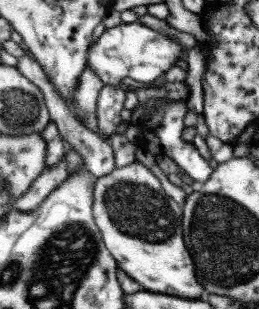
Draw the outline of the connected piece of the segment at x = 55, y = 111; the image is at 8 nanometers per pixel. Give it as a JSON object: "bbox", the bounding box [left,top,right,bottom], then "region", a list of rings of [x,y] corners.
{"bbox":[16,56,115,178],"region":[[[24,56],[19,57],[19,62],[16,65],[16,69],[25,78],[29,78],[42,92],[44,95],[44,100],[49,110],[50,122],[52,122],[59,131],[62,139],[65,141],[68,147],[75,148],[81,156],[83,156],[83,161],[87,165],[90,173],[95,178],[103,177],[111,173],[115,167],[115,157],[113,156],[113,149],[111,148],[110,141],[102,139],[98,133],[90,131],[85,127],[77,117],[73,115],[65,103],[65,99],[61,97],[61,93],[55,89],[55,85],[51,83],[51,79],[47,78],[47,75],[41,70],[41,67],[31,59],[31,57]]]}

